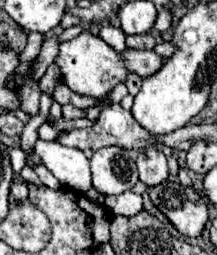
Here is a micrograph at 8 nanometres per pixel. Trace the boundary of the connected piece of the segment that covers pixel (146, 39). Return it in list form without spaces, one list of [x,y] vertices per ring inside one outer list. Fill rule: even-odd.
[[[139,34],[139,36],[127,36],[127,46],[137,50],[153,50],[155,38],[151,34]]]

